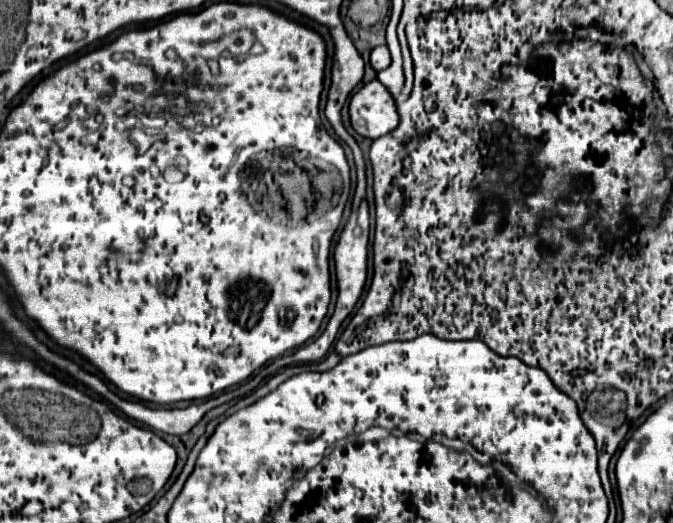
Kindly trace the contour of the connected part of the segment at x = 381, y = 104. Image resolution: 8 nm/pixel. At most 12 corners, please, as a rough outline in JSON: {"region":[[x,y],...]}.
{"region":[[378,81],[350,99],[356,133],[378,139],[394,131],[400,115]]}

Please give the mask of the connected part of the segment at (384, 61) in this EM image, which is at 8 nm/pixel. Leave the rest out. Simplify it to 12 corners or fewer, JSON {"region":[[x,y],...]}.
{"region":[[386,45],[376,47],[370,63],[376,71],[390,65],[390,51]]}

